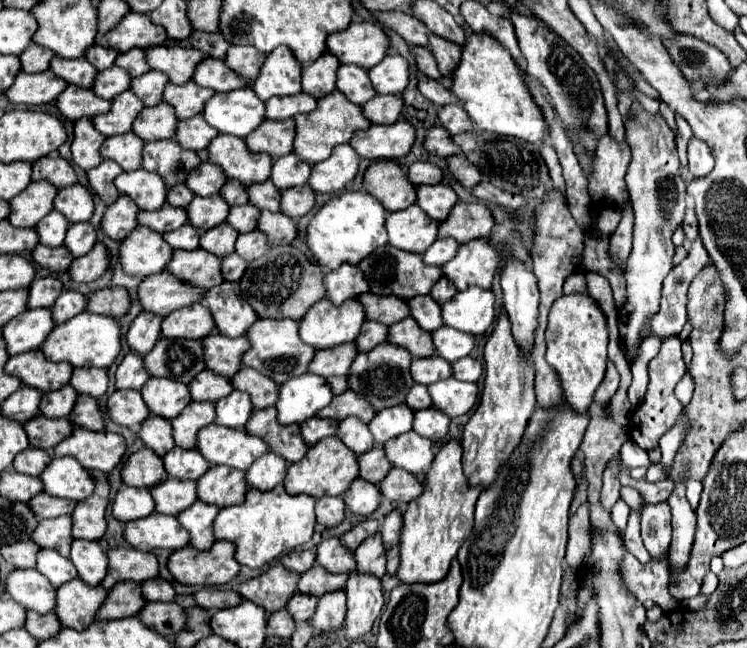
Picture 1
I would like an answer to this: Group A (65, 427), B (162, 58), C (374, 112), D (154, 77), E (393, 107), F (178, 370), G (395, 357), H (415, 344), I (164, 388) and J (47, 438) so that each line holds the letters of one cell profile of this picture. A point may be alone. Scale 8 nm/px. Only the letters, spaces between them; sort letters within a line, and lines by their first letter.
A J
B
C E
D
F
G
H
I

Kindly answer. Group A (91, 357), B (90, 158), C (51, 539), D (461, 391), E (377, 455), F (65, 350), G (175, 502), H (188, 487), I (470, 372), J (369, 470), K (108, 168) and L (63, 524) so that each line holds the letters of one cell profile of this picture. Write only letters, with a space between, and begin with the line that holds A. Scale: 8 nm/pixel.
A F
B
C L
D
E J
G H
I
K

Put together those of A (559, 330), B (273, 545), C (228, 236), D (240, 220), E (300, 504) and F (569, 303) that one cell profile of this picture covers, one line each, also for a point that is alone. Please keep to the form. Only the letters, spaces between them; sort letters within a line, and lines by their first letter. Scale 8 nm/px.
A F
B E
C
D

